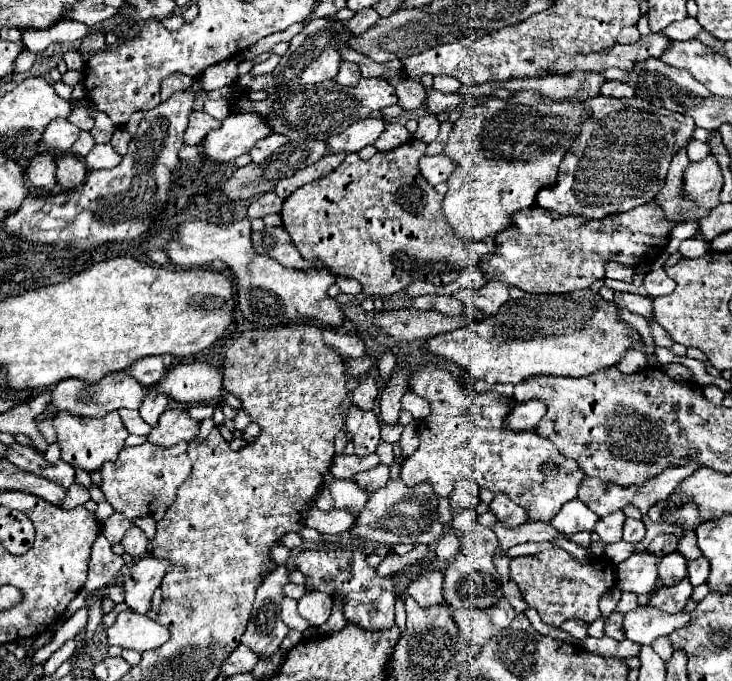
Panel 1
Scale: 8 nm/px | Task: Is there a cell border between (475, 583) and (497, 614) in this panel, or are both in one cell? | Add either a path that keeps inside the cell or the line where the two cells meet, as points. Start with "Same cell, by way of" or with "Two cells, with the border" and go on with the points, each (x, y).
Two cells, with the border (452, 609), (487, 609), (492, 607), (492, 605), (494, 605), (496, 601), (499, 601), (503, 596)

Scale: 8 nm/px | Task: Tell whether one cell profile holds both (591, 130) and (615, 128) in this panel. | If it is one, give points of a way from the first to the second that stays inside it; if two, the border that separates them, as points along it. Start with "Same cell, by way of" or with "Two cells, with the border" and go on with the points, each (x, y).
Same cell, by way of (603, 131)

